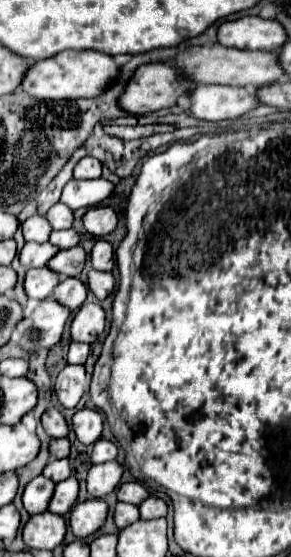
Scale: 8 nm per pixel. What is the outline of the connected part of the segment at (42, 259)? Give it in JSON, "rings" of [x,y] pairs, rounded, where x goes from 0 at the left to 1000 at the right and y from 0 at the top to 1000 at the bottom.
{"rings":[[[89,436],[69,451],[69,472],[96,479],[151,479],[179,458],[199,454],[199,443],[179,443],[172,436]]]}

